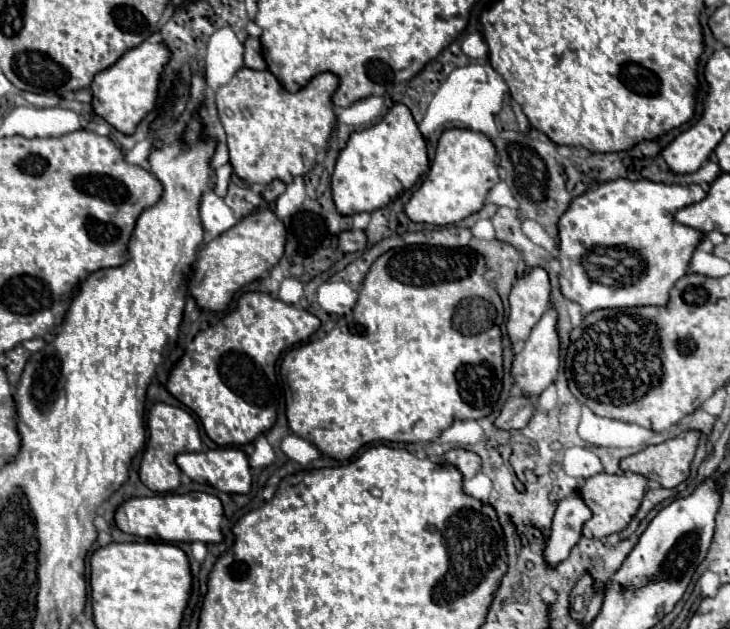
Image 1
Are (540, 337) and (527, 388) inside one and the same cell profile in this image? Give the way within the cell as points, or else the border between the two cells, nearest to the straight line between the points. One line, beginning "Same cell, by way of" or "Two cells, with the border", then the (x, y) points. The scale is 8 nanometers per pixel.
Same cell, by way of (540, 362)

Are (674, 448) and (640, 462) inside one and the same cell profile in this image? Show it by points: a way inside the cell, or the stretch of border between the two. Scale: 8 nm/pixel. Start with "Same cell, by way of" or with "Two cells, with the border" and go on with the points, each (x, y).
Same cell, by way of (670, 456)

